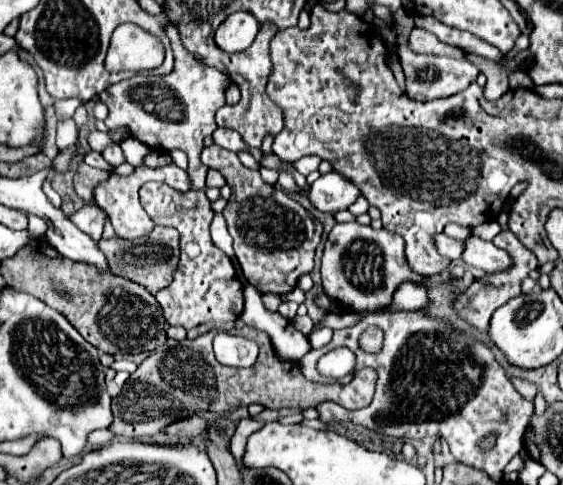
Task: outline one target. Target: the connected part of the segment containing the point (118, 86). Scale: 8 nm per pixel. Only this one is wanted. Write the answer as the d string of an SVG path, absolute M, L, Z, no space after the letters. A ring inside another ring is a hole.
M167 25L167 37L171 39L175 67L169 75L163 77L145 77L135 75L131 79L123 79L107 87L99 97L109 107L109 115L105 125L109 129L125 127L131 137L141 141L147 147L161 149L181 149L189 155L189 179L191 191L205 189L207 167L199 161L199 153L203 149L203 139L211 135L215 125L215 111L225 105L225 87L231 83L229 77L213 67L197 61L181 43L179 31L175 25Z

